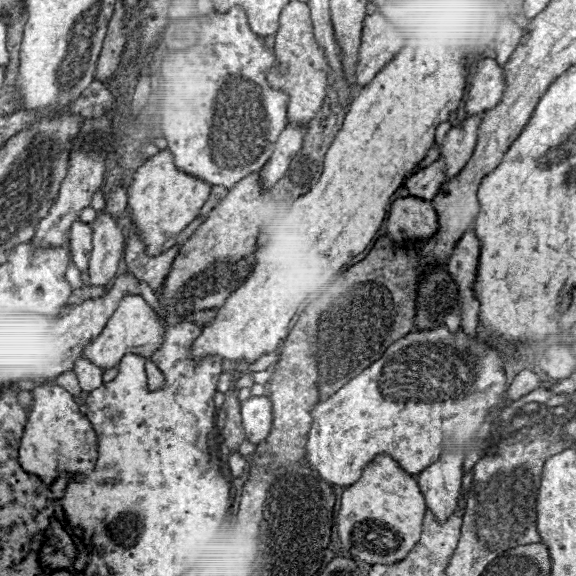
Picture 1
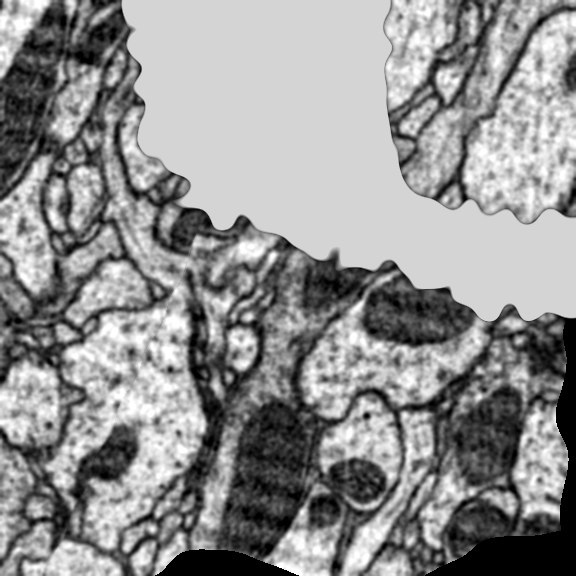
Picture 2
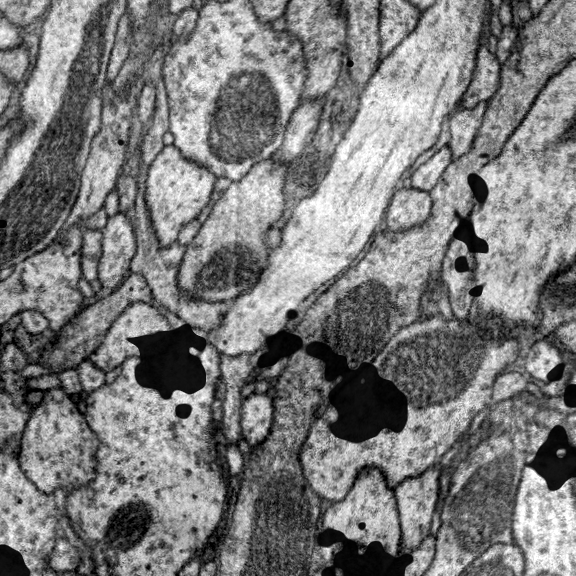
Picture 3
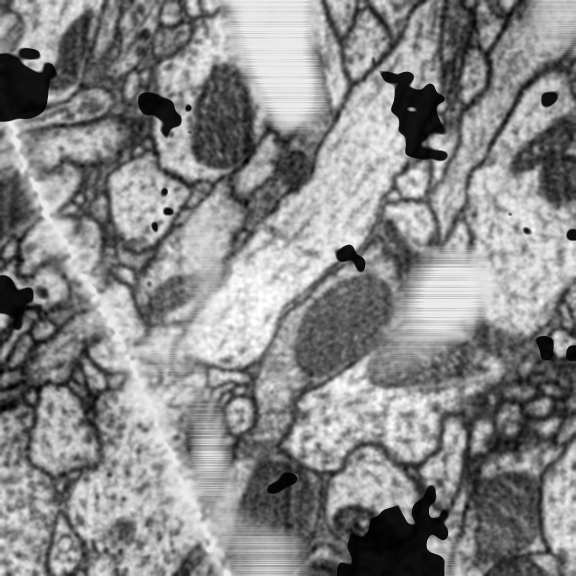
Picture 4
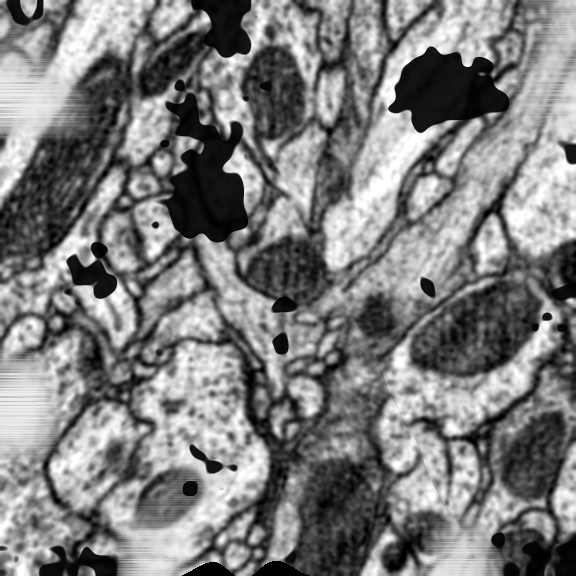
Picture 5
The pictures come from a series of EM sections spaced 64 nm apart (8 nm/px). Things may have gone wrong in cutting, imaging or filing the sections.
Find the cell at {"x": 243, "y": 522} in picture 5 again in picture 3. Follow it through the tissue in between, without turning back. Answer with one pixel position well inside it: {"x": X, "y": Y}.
{"x": 190, "y": 574}

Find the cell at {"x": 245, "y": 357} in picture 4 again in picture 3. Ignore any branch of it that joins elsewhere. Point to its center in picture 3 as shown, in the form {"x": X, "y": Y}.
{"x": 406, "y": 108}

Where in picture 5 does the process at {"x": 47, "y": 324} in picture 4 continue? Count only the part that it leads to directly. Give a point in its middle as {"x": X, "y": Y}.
{"x": 65, "y": 302}

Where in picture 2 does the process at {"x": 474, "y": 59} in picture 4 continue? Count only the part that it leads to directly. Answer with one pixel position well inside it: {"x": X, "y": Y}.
{"x": 470, "y": 23}

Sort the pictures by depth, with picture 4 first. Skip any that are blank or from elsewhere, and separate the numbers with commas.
4, 1, 3, 2, 5

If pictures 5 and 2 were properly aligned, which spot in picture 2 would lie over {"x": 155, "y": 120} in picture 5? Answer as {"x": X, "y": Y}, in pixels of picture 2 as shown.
{"x": 88, "y": 87}

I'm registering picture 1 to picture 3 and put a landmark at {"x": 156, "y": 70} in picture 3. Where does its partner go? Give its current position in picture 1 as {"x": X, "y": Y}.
{"x": 150, "y": 74}

